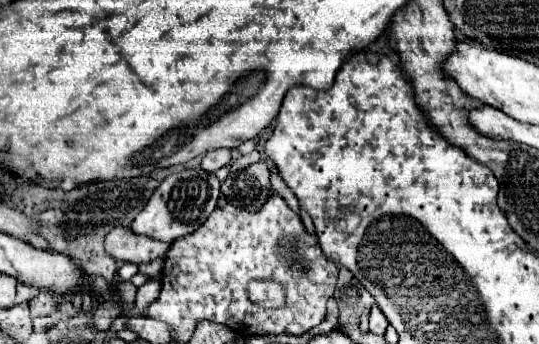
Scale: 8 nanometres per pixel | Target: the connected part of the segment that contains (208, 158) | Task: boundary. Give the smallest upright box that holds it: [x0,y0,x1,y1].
[202,148,232,172]

